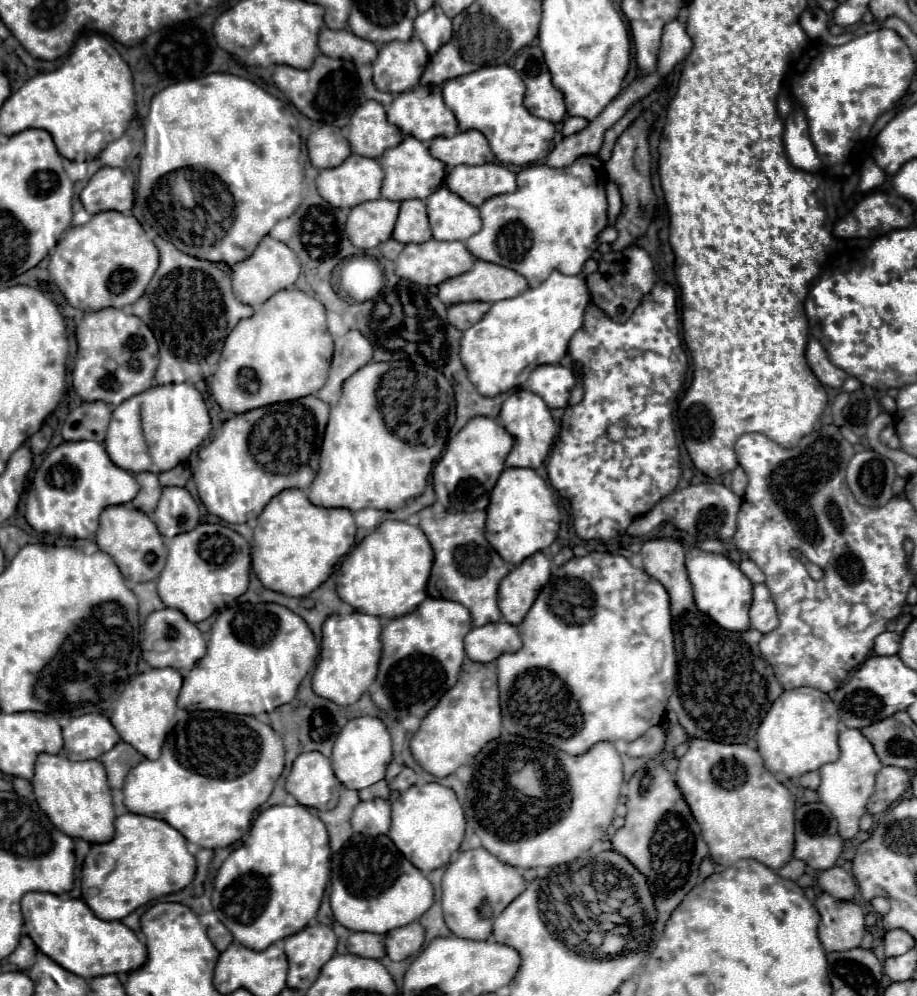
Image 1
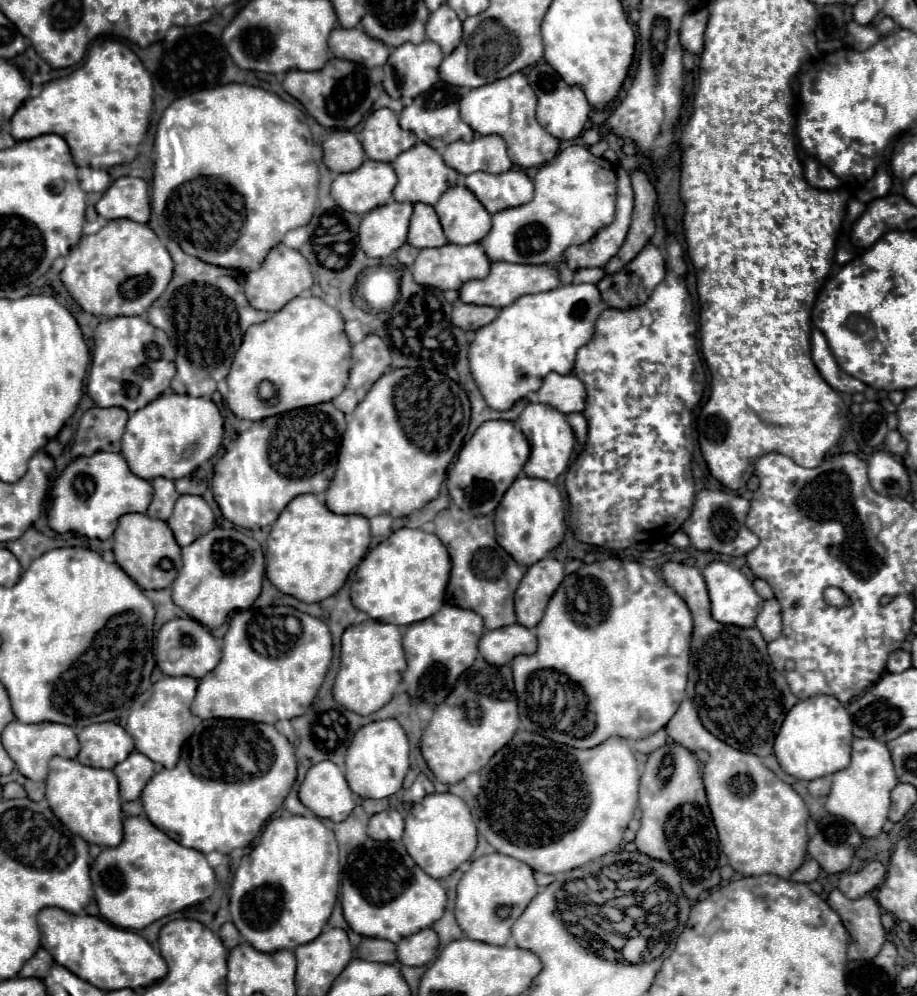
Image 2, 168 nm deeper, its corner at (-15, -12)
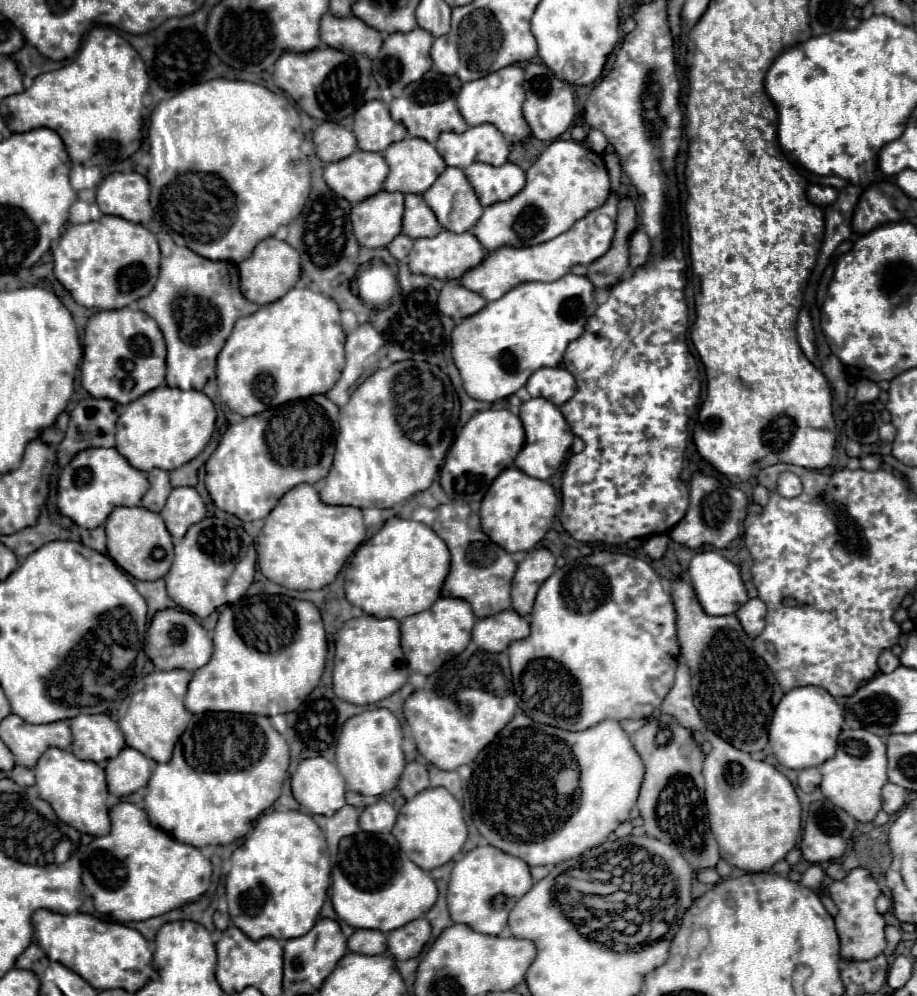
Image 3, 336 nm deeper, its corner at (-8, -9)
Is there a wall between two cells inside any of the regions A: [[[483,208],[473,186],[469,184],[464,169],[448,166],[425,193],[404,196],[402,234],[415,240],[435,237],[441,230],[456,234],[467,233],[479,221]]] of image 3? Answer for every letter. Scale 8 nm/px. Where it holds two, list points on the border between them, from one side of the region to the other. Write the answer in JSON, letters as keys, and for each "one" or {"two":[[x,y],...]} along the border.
{"A":{"two":[[422,194],[424,202],[432,210],[442,229]]}}

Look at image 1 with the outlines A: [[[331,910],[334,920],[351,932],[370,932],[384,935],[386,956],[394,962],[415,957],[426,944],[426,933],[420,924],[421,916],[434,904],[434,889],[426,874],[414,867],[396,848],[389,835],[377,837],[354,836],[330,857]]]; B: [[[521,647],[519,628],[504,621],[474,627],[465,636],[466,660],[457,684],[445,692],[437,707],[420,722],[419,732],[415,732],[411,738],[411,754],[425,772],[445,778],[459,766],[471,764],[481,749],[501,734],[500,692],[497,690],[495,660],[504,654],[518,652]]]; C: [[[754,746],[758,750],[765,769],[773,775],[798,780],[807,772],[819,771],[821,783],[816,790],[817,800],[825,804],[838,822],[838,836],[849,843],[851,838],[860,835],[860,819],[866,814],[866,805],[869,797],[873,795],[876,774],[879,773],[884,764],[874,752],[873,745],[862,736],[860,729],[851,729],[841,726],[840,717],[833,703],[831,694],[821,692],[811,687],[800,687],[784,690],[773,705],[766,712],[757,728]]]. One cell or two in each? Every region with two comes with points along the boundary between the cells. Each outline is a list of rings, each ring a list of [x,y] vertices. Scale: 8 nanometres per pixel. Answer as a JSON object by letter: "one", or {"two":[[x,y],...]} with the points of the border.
{"A":{"two":[[419,921],[416,920],[404,926],[395,927],[384,935]]},"B":{"two":[[466,659],[481,663],[494,663]]},"C":{"two":[[841,727],[837,737],[839,749],[837,758],[829,763],[824,763],[817,770]]}}

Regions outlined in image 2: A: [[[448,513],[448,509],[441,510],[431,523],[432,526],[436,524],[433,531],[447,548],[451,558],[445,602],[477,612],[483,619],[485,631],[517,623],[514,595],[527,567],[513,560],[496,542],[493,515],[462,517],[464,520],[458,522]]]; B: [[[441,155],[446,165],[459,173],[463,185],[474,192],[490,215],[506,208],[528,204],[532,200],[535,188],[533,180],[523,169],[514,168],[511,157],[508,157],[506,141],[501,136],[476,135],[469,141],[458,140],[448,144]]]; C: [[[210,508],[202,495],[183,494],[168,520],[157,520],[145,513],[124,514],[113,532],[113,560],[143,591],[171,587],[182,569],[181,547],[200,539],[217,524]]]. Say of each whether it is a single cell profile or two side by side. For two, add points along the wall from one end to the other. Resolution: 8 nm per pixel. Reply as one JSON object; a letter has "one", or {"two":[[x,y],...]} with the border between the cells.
{"A":"one","B":{"two":[[513,168],[499,173],[478,170],[462,177]]},"C":{"two":[[165,520],[175,540],[181,546]]}}

